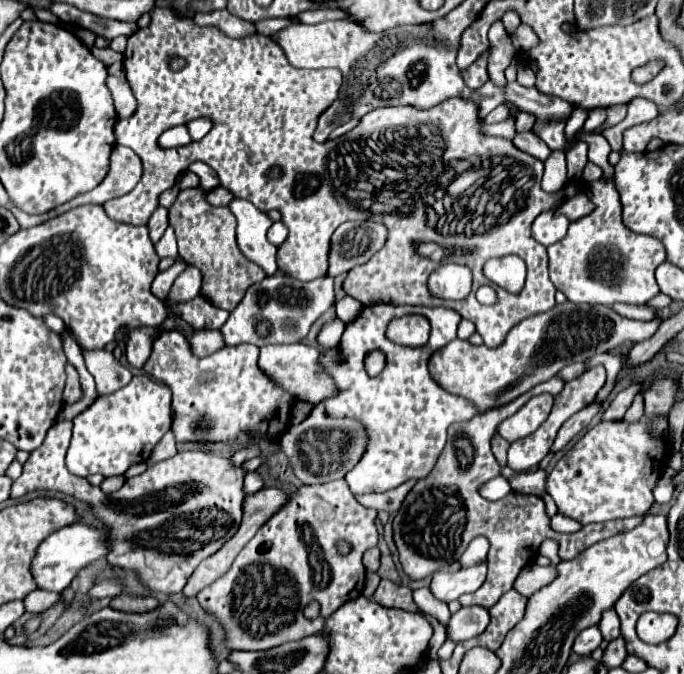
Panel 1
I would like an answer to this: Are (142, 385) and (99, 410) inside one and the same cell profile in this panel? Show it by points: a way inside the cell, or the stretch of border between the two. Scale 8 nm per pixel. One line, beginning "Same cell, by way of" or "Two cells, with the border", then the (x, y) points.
Same cell, by way of (137, 418), (115, 416)

